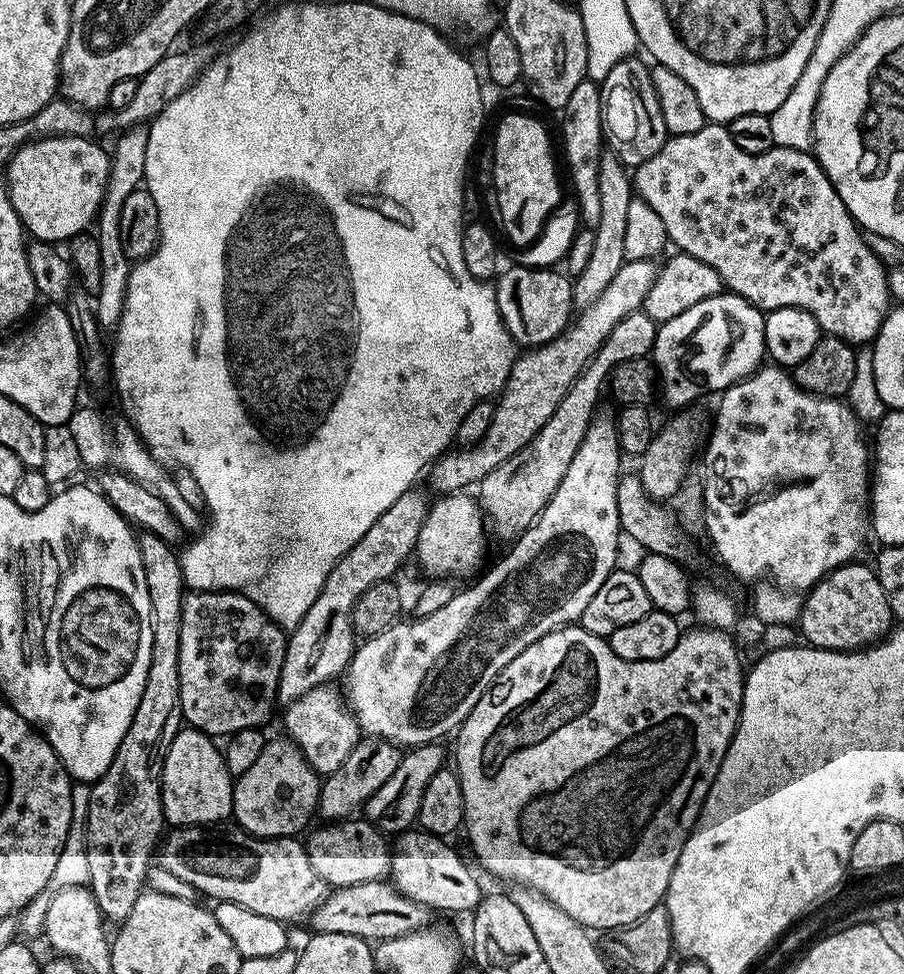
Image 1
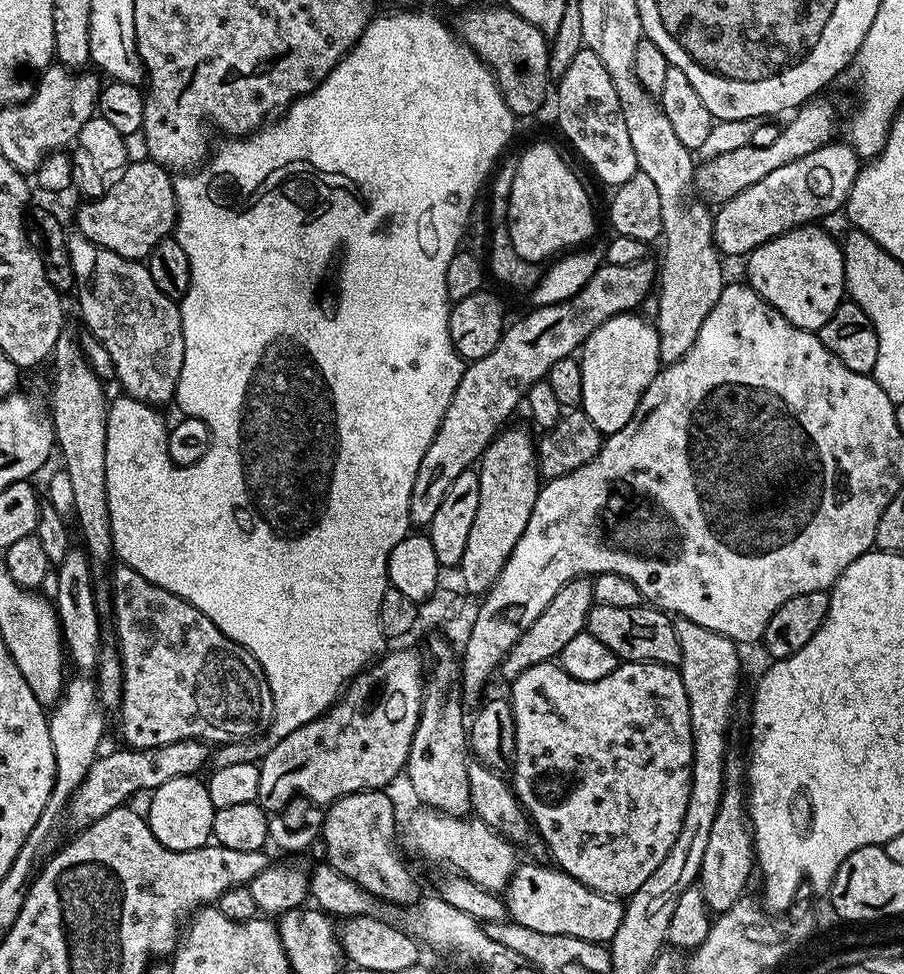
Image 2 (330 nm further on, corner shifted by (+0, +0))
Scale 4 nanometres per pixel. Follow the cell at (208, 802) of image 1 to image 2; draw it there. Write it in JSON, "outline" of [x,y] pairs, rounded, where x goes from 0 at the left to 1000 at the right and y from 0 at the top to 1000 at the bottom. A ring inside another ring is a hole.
{"outline":[[[220,796],[188,799],[188,803],[179,803],[179,807],[171,809],[166,820],[162,841],[170,860],[175,860],[181,871],[205,875],[225,871],[236,861],[235,845],[240,831],[232,823],[229,804]]]}

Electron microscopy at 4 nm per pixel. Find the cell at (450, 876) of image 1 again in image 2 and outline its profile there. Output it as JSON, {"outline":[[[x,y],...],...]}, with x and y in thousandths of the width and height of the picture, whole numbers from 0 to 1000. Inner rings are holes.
{"outline":[[[580,885],[572,886],[571,896],[562,902],[561,912],[556,913],[555,923],[558,929],[562,932],[562,938],[567,949],[576,949],[577,951],[583,951],[585,955],[595,955],[600,959],[626,959],[631,963],[644,963],[648,967],[657,967],[658,969],[671,970],[679,963],[679,959],[684,959],[684,951],[688,951],[688,943],[690,941],[690,930],[691,925],[689,923],[683,922],[680,920],[668,920],[664,916],[658,916],[655,912],[649,912],[644,906],[639,906],[631,897],[619,894],[618,890],[610,889],[611,891],[605,891],[607,888],[602,885]]]}

